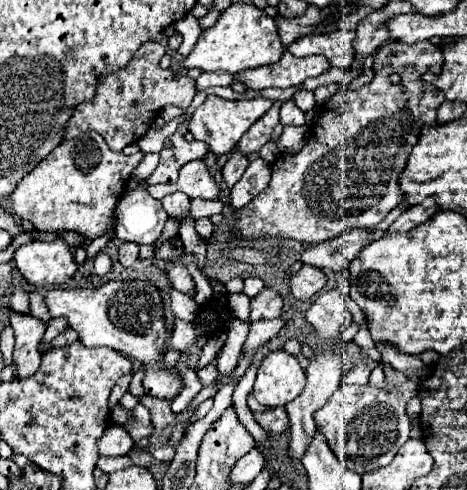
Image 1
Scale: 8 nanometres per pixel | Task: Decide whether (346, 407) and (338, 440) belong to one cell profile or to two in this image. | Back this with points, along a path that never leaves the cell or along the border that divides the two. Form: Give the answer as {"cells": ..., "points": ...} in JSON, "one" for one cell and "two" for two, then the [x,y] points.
{"cells":"one","points":[[341,420]]}

